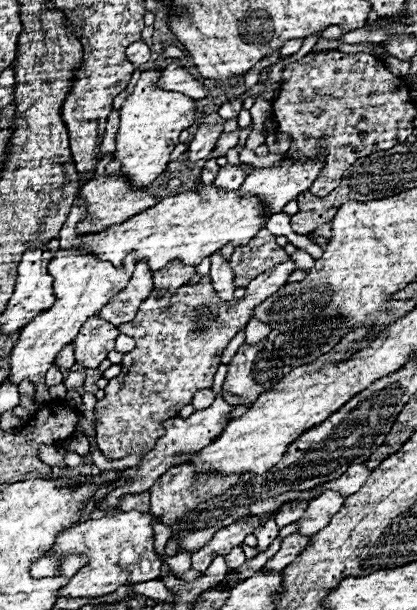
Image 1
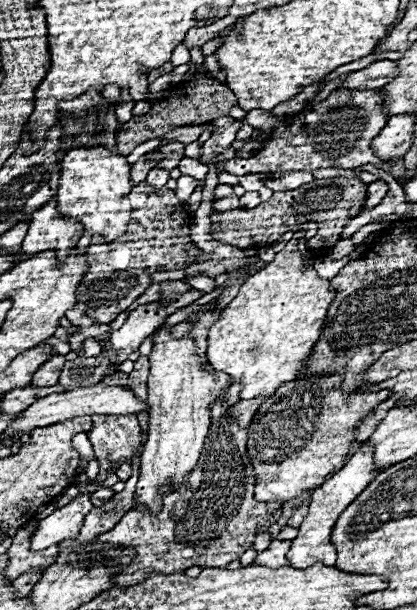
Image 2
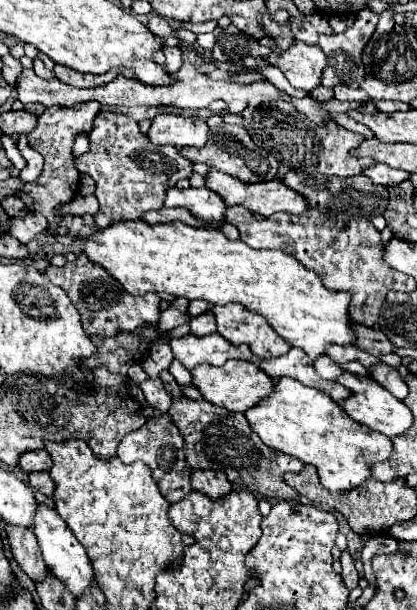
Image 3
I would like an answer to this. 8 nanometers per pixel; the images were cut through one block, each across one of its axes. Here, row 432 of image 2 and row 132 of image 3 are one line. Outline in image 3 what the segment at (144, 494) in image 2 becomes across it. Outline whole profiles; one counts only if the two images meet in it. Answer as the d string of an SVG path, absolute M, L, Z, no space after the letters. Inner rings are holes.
M158 114L152 120L148 138L152 144L172 144L182 146L204 146L208 136L208 126L202 118L188 118L176 114Z

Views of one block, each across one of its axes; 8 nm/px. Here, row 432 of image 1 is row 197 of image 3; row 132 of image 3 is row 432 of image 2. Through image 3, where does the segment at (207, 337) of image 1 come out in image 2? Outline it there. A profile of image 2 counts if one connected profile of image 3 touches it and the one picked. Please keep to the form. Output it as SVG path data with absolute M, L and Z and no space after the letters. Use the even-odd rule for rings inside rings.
M136 414L130 416L92 416L92 430L88 432L94 456L100 468L120 468L124 462L132 462L142 448L142 428Z

